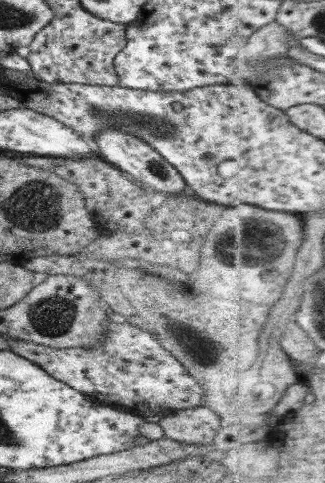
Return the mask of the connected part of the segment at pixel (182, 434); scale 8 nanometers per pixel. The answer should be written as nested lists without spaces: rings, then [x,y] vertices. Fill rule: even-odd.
[[[198,406],[187,410],[169,413],[158,421],[167,438],[180,441],[187,447],[201,444],[213,444],[217,433],[221,431],[221,412]]]

